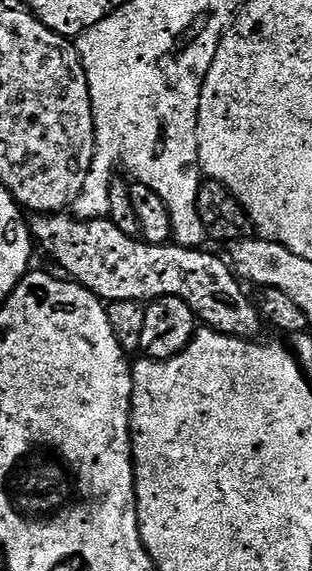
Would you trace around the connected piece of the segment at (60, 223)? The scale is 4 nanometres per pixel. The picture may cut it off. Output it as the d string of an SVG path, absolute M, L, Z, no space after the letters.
M39 214L30 221L31 239L64 268L66 275L100 300L148 304L161 297L179 297L208 329L235 337L239 333L242 283L230 265L201 248L147 244L117 230L109 218L76 220L70 214Z

